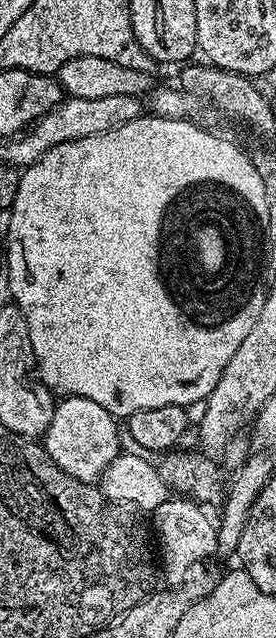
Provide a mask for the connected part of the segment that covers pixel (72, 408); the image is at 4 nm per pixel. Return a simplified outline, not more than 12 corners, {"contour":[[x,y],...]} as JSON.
{"contour":[[88,398],[55,403],[41,445],[95,484],[121,453],[120,423]]}

